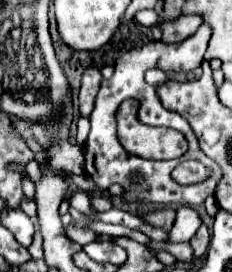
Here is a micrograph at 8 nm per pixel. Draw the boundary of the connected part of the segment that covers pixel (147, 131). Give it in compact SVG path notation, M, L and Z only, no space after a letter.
M124 100L116 112L118 140L134 156L148 160L180 158L188 150L188 142L172 128L154 128L138 120L138 100Z

